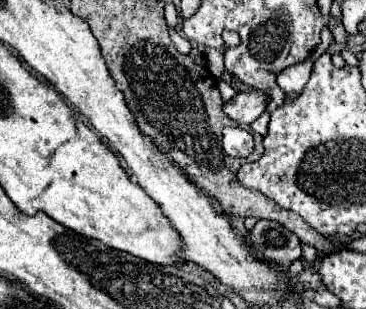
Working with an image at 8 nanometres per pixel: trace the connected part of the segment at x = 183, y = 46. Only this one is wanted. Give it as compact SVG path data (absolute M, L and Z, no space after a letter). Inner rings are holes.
M169 28L169 36L171 36L171 40L173 40L175 48L177 48L181 54L189 54L189 50L191 50L189 40L185 40L183 36L179 36L179 34L175 32L175 28Z

